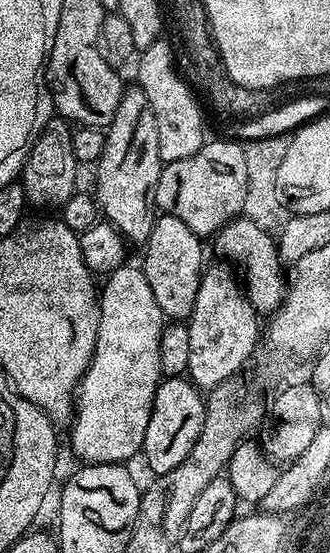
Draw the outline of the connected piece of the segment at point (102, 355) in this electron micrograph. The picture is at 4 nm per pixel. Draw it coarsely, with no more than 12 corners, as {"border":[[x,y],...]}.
{"border":[[139,266],[98,294],[76,393],[85,464],[141,454],[166,320]]}

